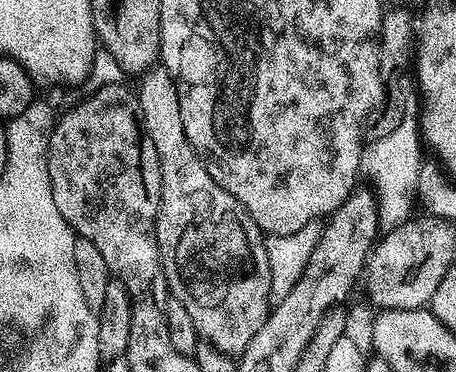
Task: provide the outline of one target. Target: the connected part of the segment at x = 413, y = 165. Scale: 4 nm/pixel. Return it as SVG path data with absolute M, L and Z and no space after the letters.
M408 110L393 132L369 141L360 156L361 173L368 176L377 203L379 229L385 233L396 229L411 217L412 206L416 204L420 183L420 166L424 158L420 156L422 137L419 133L419 119Z

